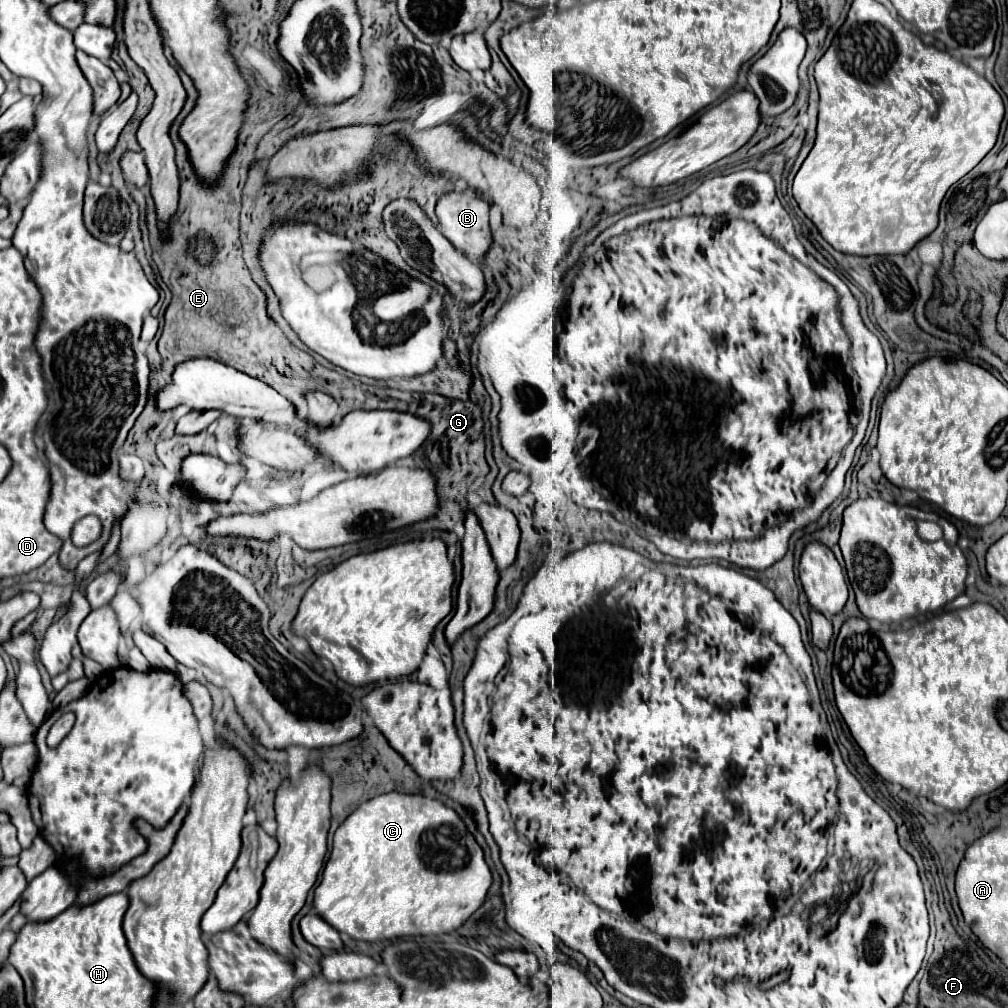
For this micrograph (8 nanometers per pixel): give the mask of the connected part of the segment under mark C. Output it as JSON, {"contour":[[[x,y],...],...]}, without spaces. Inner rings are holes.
{"contour":[[[388,792],[360,804],[336,830],[322,882],[314,890],[314,910],[338,932],[354,940],[392,940],[400,936],[434,936],[452,932],[480,908],[492,874],[482,848],[458,814],[438,800],[420,794]]]}

